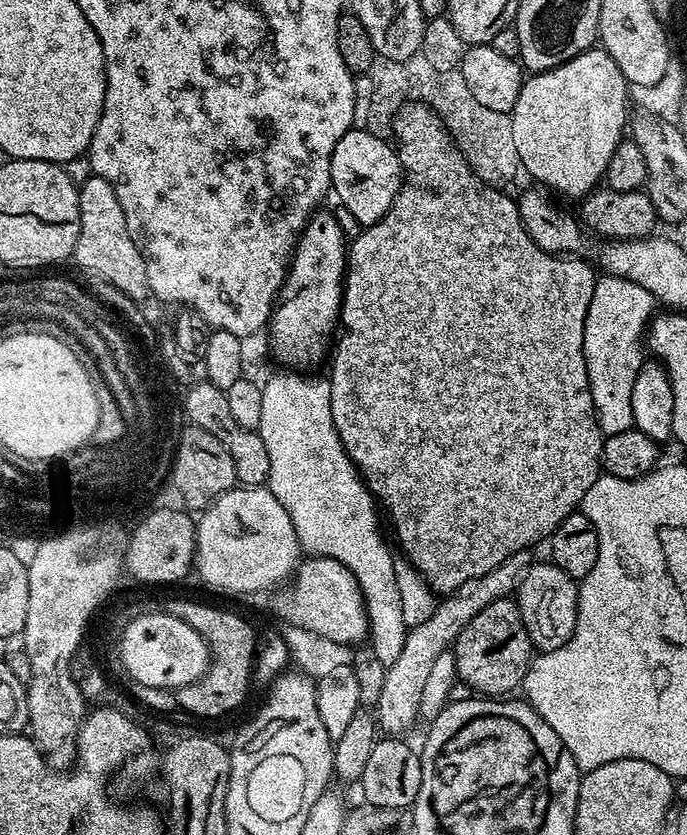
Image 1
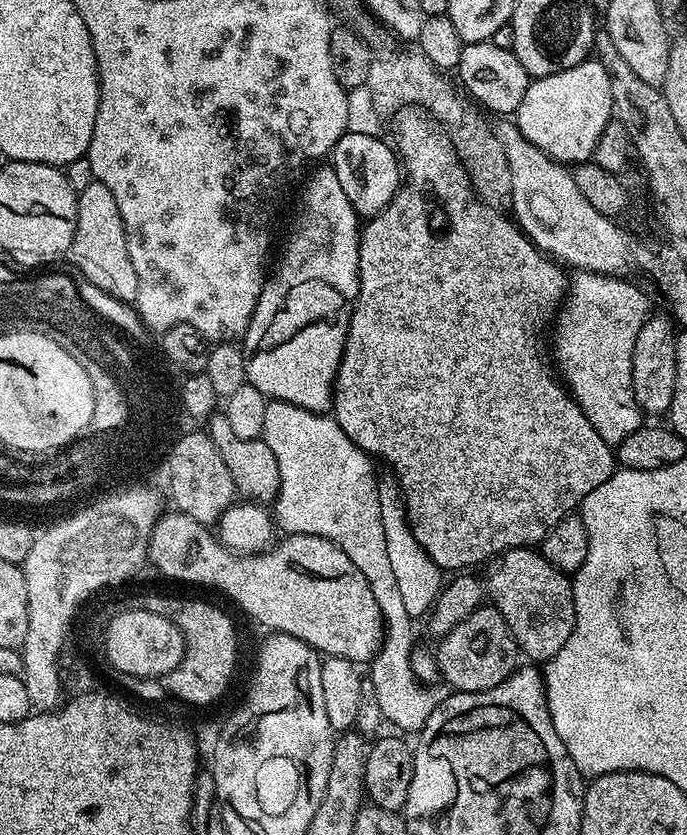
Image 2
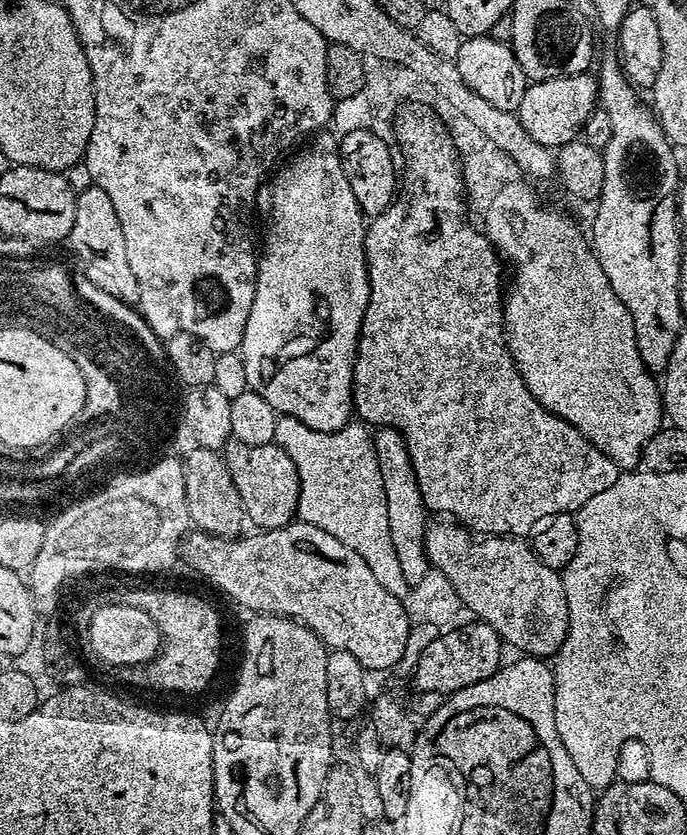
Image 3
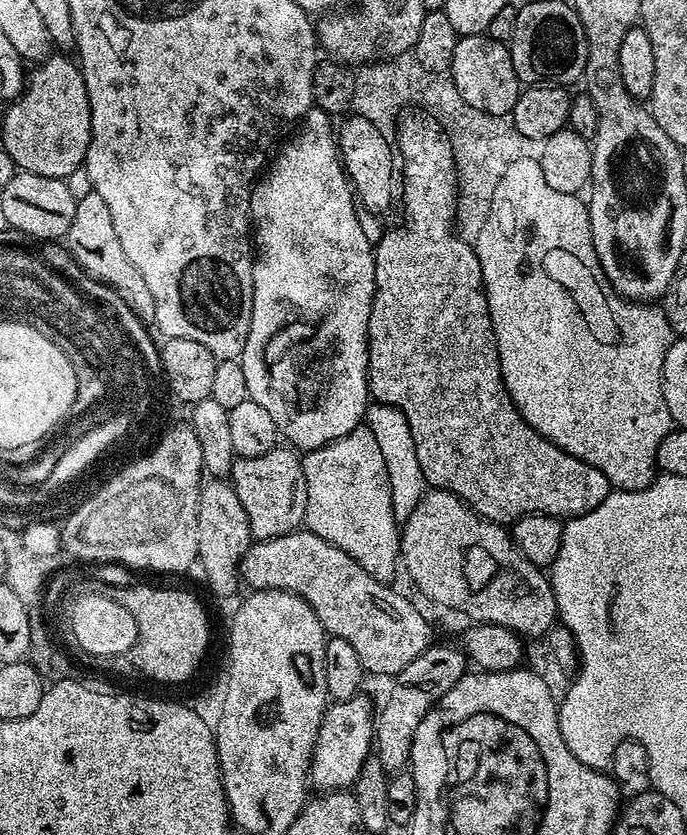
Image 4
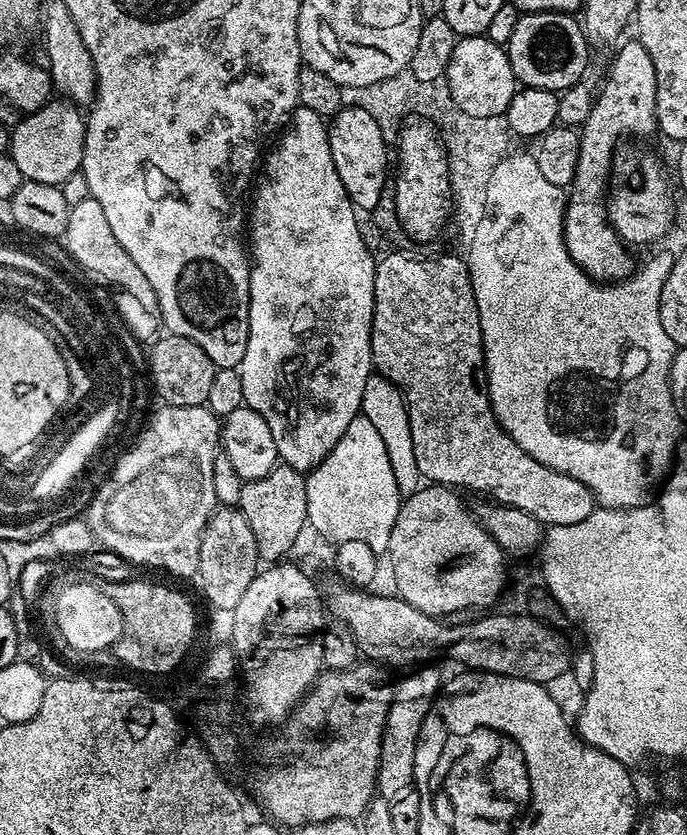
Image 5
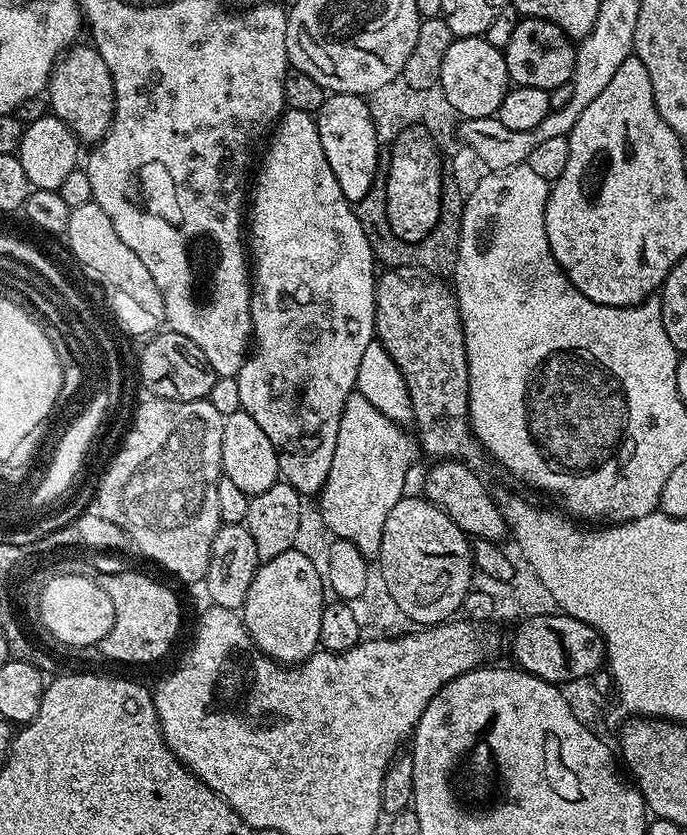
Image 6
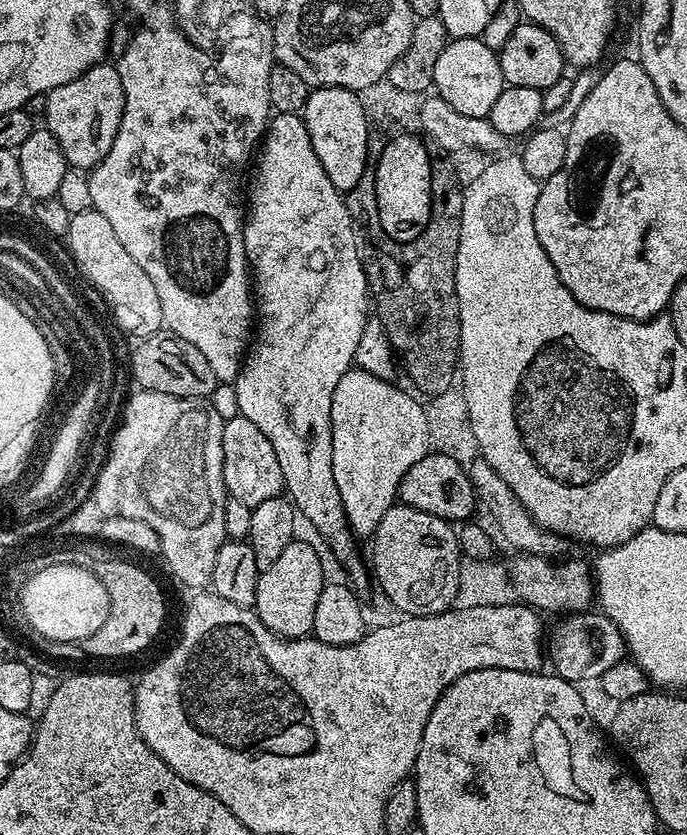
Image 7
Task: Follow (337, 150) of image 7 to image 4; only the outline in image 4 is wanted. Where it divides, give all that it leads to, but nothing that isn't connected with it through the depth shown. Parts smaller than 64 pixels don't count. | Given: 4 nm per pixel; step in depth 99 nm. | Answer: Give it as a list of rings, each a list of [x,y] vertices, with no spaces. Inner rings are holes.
[[[355,114],[349,115],[348,118],[349,120],[338,128],[338,147],[344,173],[348,176],[348,183],[352,186],[359,207],[365,213],[384,212],[392,204],[393,145],[388,144],[382,136],[382,130],[378,130],[374,122]]]

